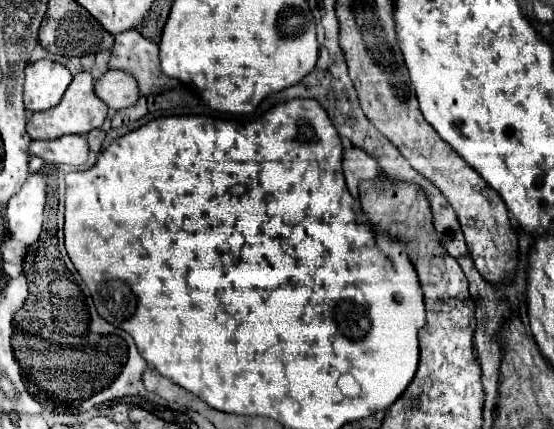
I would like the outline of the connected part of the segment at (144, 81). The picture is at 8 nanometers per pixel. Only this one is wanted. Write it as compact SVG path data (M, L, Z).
M125 30L115 36L109 58L109 70L131 72L139 84L141 96L163 94L177 86L177 80L165 76L159 68L157 44L145 40L137 30Z

